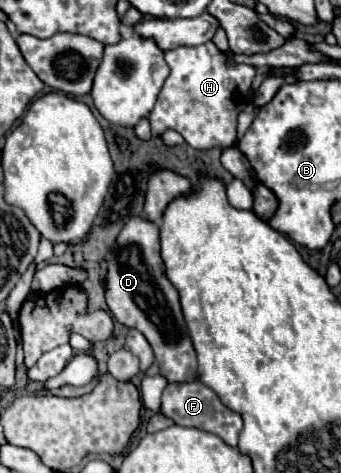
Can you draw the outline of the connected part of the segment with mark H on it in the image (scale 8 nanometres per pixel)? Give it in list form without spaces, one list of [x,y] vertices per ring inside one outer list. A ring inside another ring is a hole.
[[[212,41],[202,45],[180,45],[164,53],[170,75],[158,95],[156,107],[148,121],[152,135],[162,135],[166,129],[178,131],[184,141],[198,151],[214,147],[232,147],[236,143],[236,119],[240,105],[246,105],[246,91],[252,87],[256,67],[246,63],[230,63],[228,55],[220,53]]]

